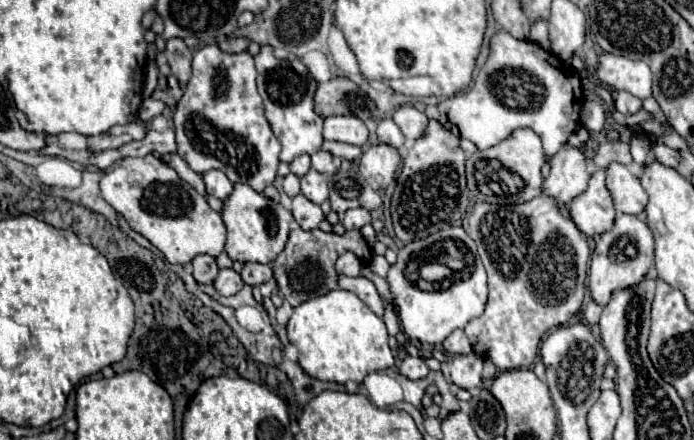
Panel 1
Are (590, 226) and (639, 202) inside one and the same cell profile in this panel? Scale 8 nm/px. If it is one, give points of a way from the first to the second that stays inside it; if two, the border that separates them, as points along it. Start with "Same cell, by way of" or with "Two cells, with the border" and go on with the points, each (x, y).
Two cells, with the border (605, 169), (606, 185), (608, 185), (608, 189), (611, 191), (611, 194), (613, 195), (614, 207), (616, 208), (617, 212)

